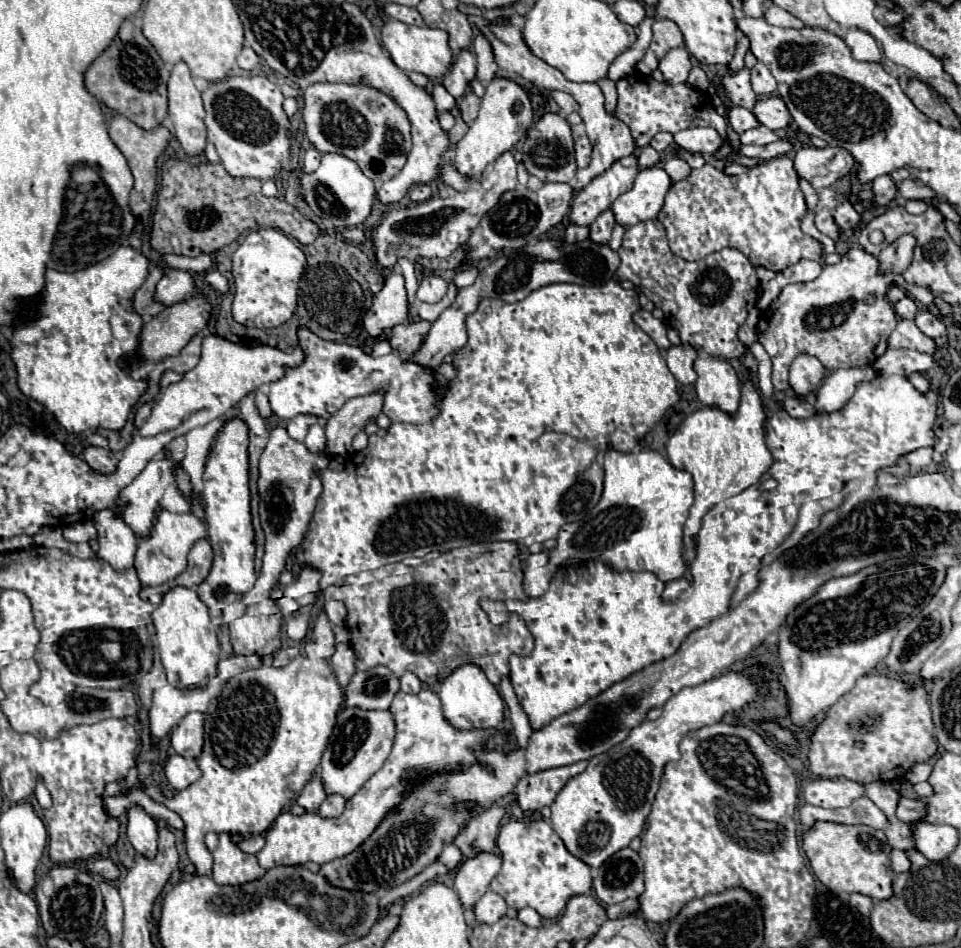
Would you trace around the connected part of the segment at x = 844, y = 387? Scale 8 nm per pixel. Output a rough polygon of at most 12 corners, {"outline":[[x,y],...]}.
{"outline":[[871,366],[831,372],[817,390],[817,412],[837,412]]}

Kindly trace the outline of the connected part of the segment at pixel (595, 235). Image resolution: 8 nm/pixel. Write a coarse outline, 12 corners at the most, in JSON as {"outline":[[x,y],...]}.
{"outline":[[605,210],[591,224],[591,242],[607,244],[615,218]]}

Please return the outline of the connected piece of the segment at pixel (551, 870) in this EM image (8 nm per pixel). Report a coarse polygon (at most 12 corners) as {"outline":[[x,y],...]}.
{"outline":[[509,820],[491,890],[545,920],[589,894],[591,868],[551,824]]}

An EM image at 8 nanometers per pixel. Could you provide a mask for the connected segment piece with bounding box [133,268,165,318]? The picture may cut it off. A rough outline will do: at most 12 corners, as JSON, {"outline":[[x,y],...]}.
{"outline":[[151,268],[147,280],[133,296],[141,318],[157,316],[165,308],[153,300],[163,270]]}

